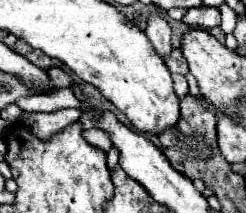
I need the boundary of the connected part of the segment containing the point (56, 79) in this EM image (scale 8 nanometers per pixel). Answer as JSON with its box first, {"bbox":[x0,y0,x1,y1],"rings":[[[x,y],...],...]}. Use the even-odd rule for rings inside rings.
{"bbox":[48,68,74,88],"rings":[[[50,68],[48,70],[48,78],[50,78],[52,86],[56,86],[56,88],[70,88],[74,84],[72,76],[66,74],[62,68]]]}

